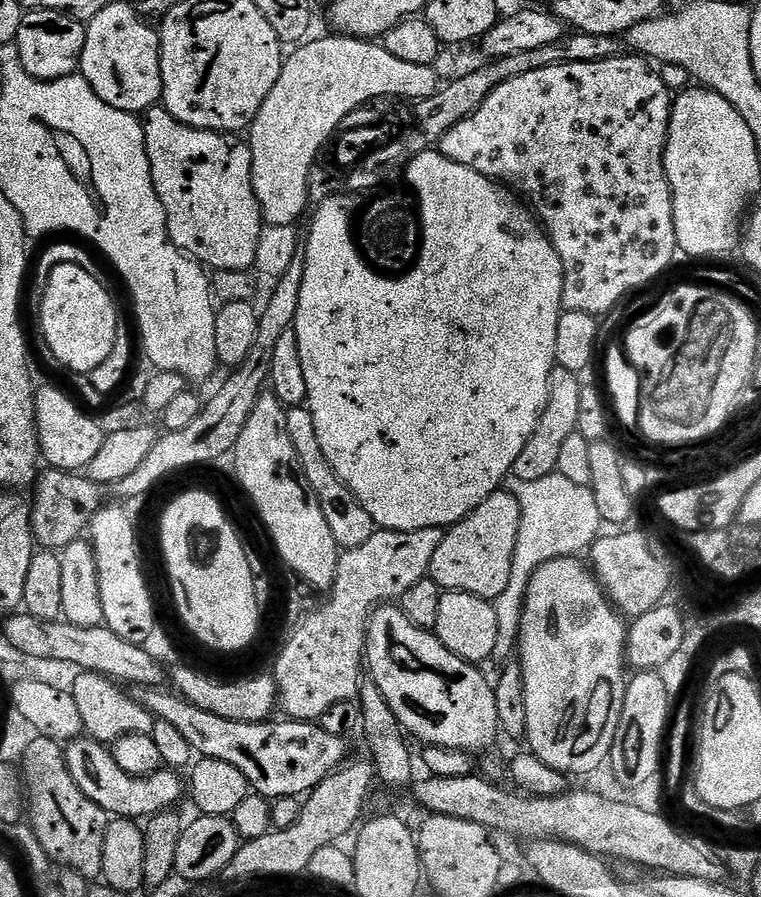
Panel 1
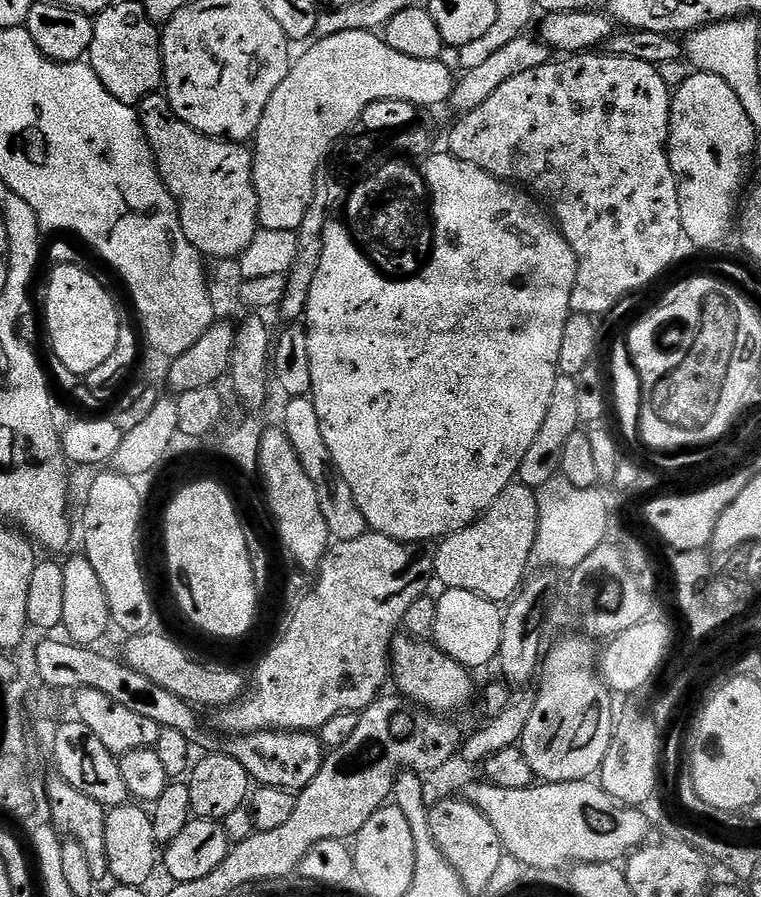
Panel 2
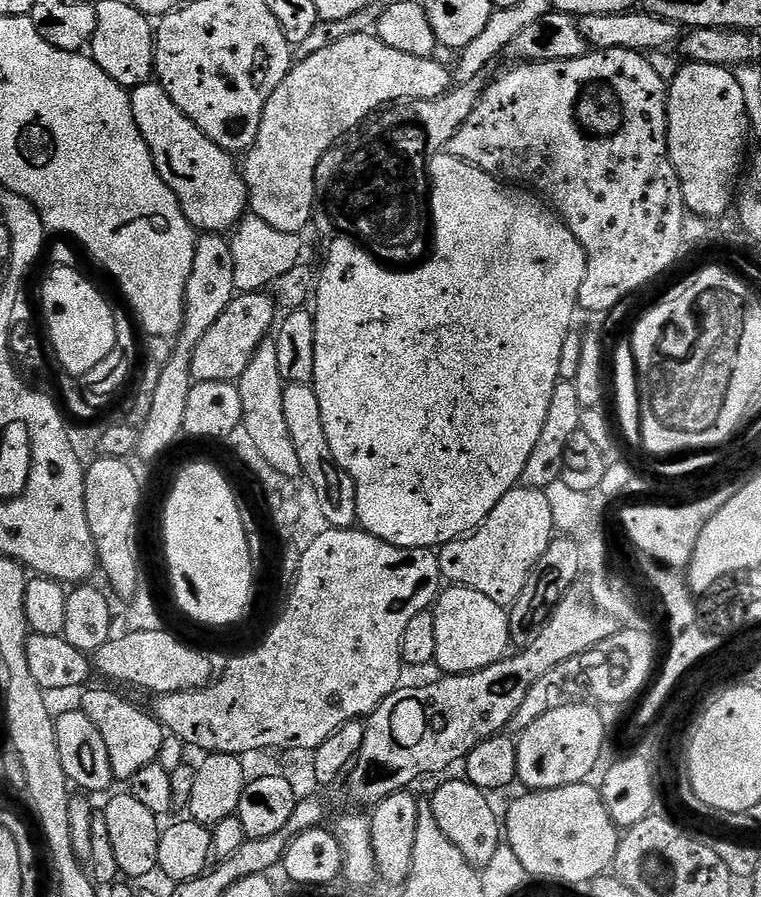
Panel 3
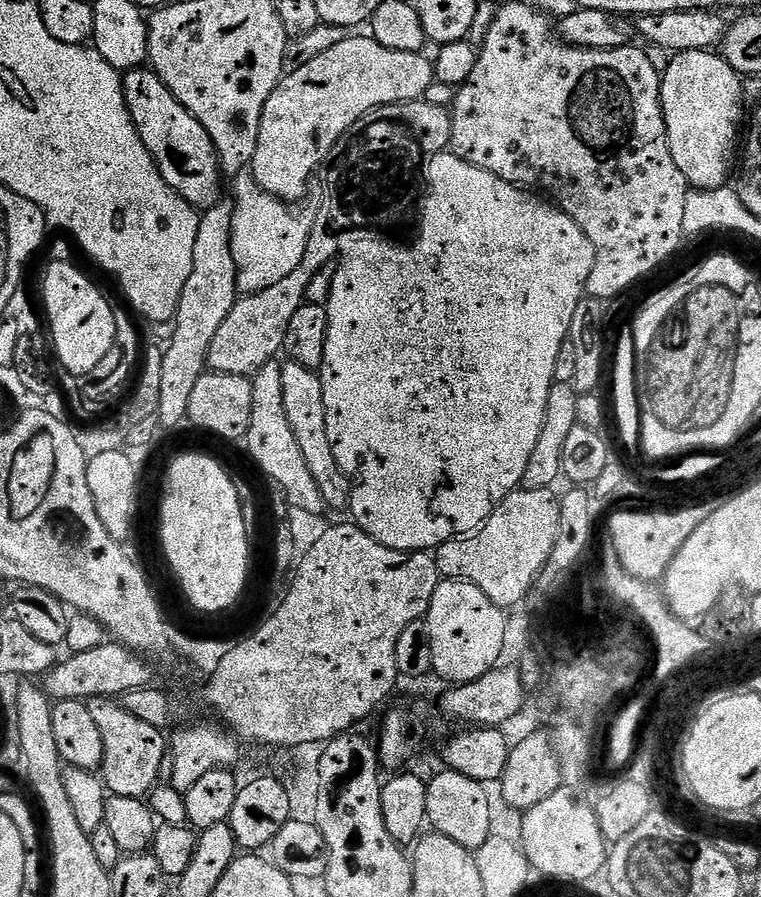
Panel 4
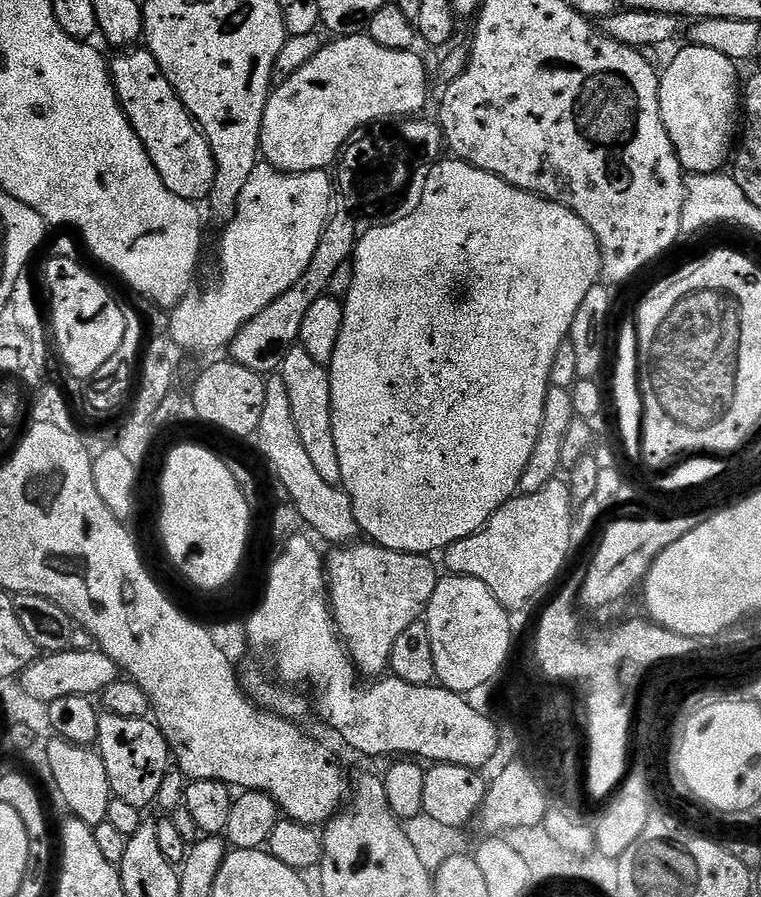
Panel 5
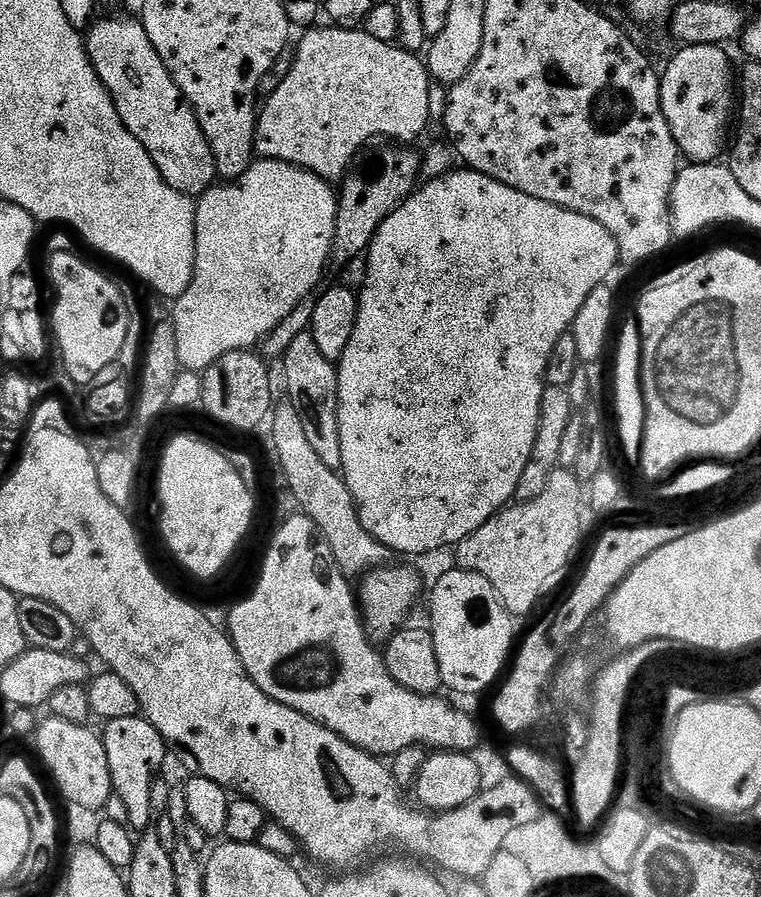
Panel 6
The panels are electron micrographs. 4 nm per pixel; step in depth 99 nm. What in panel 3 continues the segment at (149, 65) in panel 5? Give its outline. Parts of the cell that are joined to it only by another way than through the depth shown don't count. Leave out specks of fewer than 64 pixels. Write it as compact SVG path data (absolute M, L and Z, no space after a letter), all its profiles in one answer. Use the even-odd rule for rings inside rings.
M159 82L139 84L131 89L132 109L134 118L138 122L138 130L142 130L142 138L146 138L146 146L150 146L150 154L154 158L154 166L158 166L158 174L162 174L162 182L174 190L186 218L193 228L204 234L228 234L235 229L236 225L244 219L249 211L248 188L244 184L241 169L234 161L233 153L222 150L178 106L174 106L174 98L166 94L166 90Z

